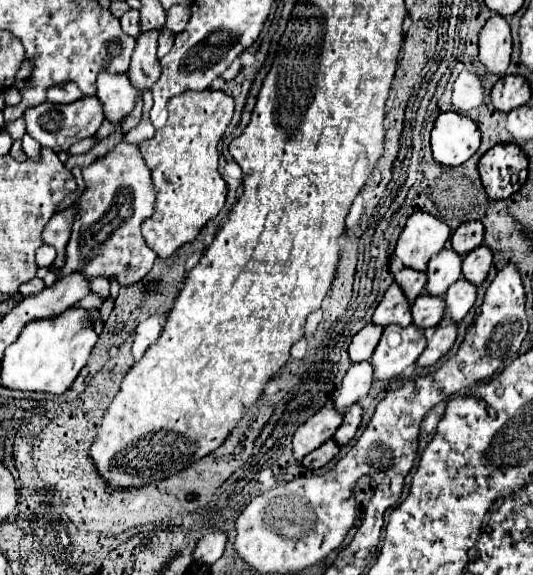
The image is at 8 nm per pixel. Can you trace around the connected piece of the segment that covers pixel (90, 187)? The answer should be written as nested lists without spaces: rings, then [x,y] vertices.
[[[121,141],[111,153],[107,153],[107,157],[83,169],[83,179],[85,191],[77,201],[65,265],[61,269],[49,265],[49,269],[57,273],[57,279],[79,273],[87,281],[93,281],[95,277],[107,277],[109,281],[117,279],[123,287],[143,281],[157,255],[145,245],[141,235],[141,223],[155,211],[155,189],[151,183],[151,171],[139,153],[139,147]]]

